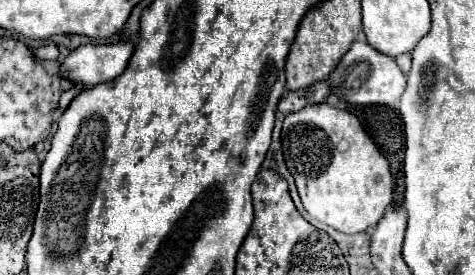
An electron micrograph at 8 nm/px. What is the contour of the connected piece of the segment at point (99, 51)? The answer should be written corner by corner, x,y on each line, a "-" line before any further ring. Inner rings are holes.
85,44
67,54
59,74
75,86
91,88
97,82
107,82
119,76
133,54
133,44

